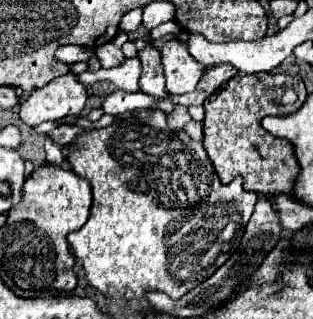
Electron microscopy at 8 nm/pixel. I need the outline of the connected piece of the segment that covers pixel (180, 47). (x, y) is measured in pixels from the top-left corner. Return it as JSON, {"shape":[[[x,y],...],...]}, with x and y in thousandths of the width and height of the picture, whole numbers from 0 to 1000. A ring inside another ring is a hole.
{"shape":[[[543,119],[518,138],[511,169],[530,232],[530,282],[550,295],[613,288],[645,238],[645,201],[613,188],[601,138],[569,119]]]}

